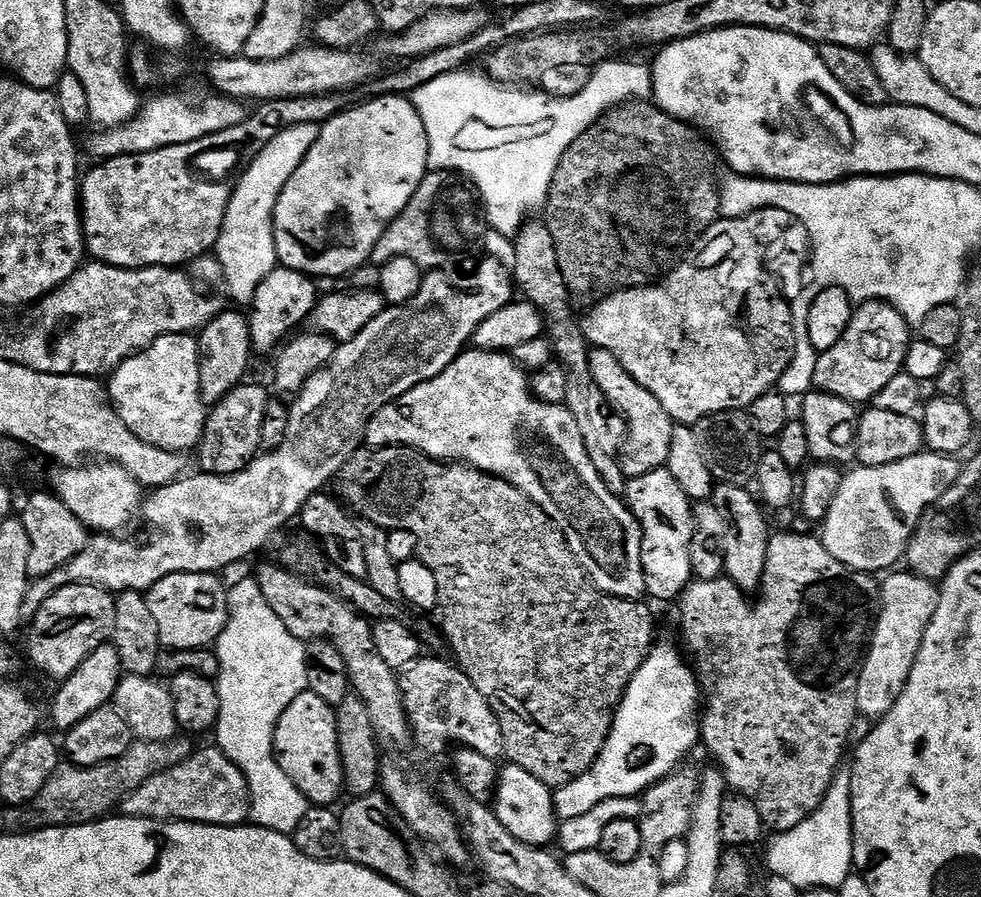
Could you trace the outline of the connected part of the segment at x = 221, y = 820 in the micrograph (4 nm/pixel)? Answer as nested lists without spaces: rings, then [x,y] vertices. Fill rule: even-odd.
[[[215,746],[193,751],[192,757],[162,774],[154,774],[124,799],[123,815],[139,820],[181,820],[191,824],[243,825],[249,819],[246,778]]]

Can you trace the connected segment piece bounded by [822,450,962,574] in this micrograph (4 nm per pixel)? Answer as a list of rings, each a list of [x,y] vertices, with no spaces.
[[[921,450],[917,456],[902,458],[902,462],[869,468],[853,467],[853,472],[845,475],[842,486],[838,486],[834,506],[830,506],[830,514],[826,514],[822,521],[826,550],[830,550],[838,562],[856,572],[884,574],[895,569],[903,561],[908,539],[926,509],[936,504],[960,477],[962,464],[958,461],[950,456]]]

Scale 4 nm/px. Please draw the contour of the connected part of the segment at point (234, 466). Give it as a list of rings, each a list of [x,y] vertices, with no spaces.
[[[245,382],[230,390],[226,398],[214,405],[207,413],[204,433],[198,445],[201,473],[209,476],[232,476],[256,459],[261,451],[262,418],[266,414],[269,399],[270,393],[262,385]]]

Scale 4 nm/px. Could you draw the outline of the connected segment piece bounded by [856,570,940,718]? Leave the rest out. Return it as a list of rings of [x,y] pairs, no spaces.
[[[907,570],[893,571],[883,580],[878,588],[878,611],[874,616],[872,639],[856,687],[856,710],[864,718],[879,718],[894,710],[894,702],[898,702],[902,690],[906,690],[922,638],[940,601],[940,589],[933,581],[913,576]]]

